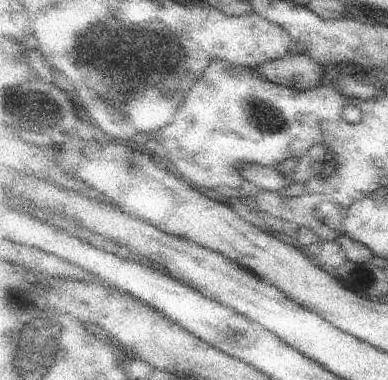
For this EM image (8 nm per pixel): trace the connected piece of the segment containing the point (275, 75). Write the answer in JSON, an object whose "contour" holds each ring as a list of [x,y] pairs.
{"contour":[[[288,53],[284,58],[265,62],[258,70],[269,84],[308,90],[321,83],[323,68],[307,54]]]}

